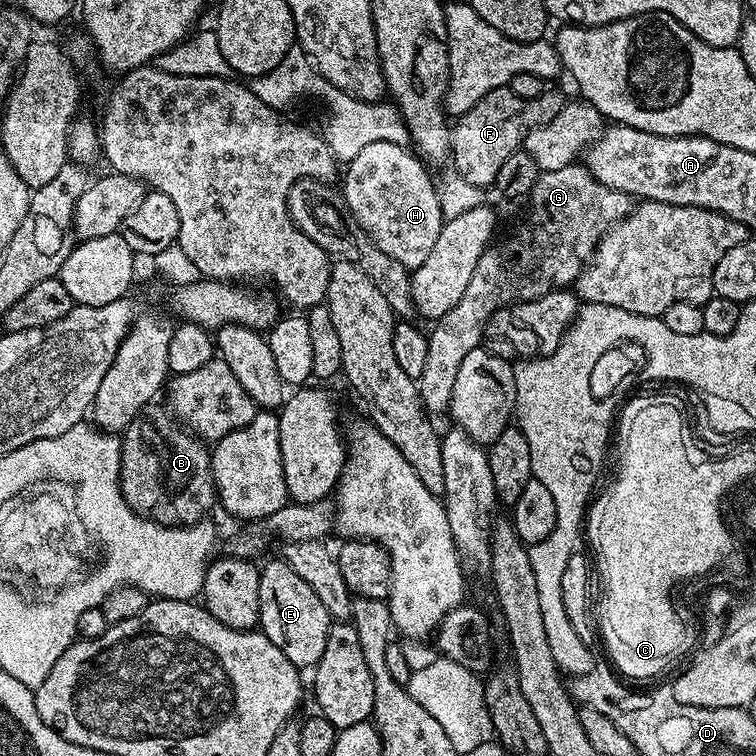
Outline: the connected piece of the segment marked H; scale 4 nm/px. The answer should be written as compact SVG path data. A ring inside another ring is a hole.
M370 142L370 146L362 146L362 150L358 150L358 155L343 169L342 180L344 176L344 188L342 187L342 195L344 197L344 208L356 219L356 225L364 231L364 235L371 240L374 246L378 246L378 250L382 250L382 254L394 258L394 262L402 262L402 266L409 270L415 270L418 266L422 266L422 262L426 262L426 258L430 254L430 250L434 250L434 241L438 239L438 234L442 234L442 226L445 219L442 214L442 206L440 199L436 193L437 185L432 184L432 178L428 174L425 161L421 159L415 151L409 150L402 144L394 142Z

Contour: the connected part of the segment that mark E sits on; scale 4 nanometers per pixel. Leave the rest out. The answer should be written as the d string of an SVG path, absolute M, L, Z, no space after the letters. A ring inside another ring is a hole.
M276 558L260 568L258 598L259 631L270 638L270 642L274 642L296 668L307 670L315 666L322 658L322 650L326 650L326 634L334 623L318 594L310 590L310 585L283 558Z

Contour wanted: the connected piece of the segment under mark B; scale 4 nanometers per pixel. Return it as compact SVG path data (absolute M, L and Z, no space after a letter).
M163 403L147 404L122 433L120 492L129 510L147 520L169 526L198 523L217 503L209 445L193 436Z

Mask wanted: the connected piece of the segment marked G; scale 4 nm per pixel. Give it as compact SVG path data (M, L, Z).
M573 162L562 166L562 170L541 172L538 182L534 182L526 197L527 204L528 209L525 210L520 225L505 240L497 239L489 244L482 258L478 258L478 266L474 266L474 275L470 277L458 306L454 306L454 310L449 310L444 317L435 321L431 325L432 332L427 333L426 367L422 370L418 387L424 411L429 414L440 411L443 413L447 409L454 378L458 376L458 366L462 366L462 358L466 358L470 350L481 347L483 340L480 339L485 339L488 321L501 310L507 309L504 308L507 304L512 306L522 300L537 300L548 292L575 285L578 274L596 253L598 242L623 216L632 211L634 200L624 192L604 186L598 178L594 178L594 174L590 174L583 163Z

